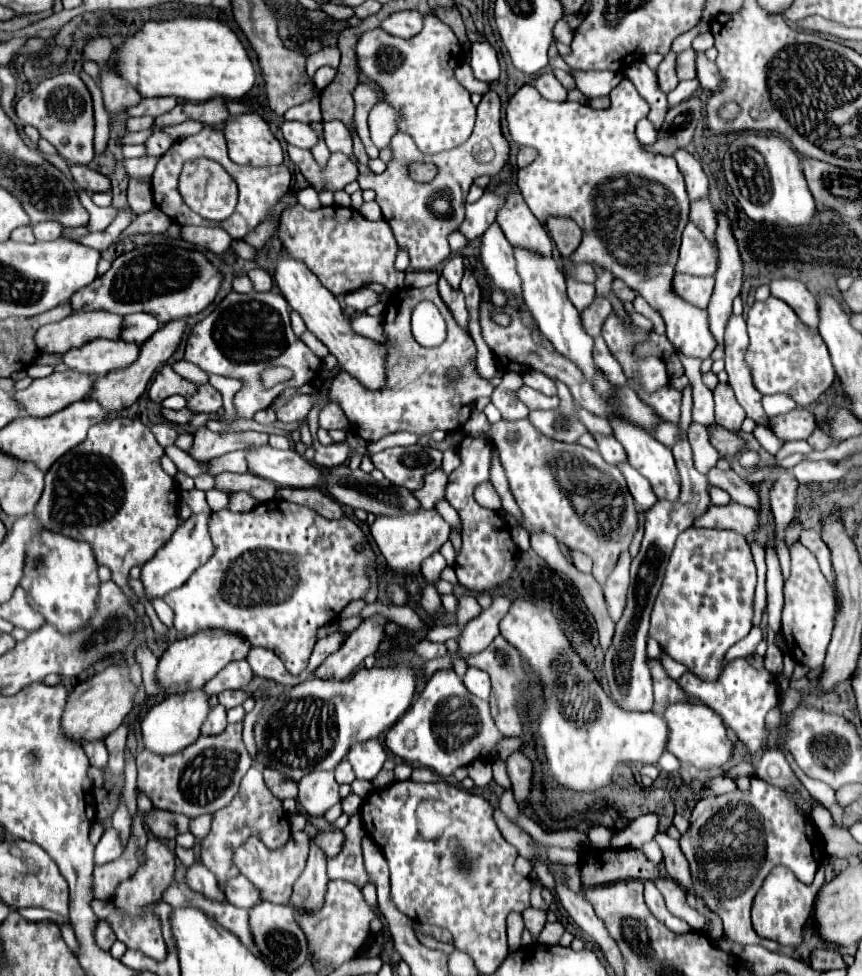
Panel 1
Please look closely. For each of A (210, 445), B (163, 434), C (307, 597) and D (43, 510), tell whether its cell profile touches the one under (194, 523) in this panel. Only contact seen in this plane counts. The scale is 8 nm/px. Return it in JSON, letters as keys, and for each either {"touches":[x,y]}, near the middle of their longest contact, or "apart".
{"A":"apart","B":"apart","C":{"touches":[202,564]},"D":{"touches":[163,545]}}

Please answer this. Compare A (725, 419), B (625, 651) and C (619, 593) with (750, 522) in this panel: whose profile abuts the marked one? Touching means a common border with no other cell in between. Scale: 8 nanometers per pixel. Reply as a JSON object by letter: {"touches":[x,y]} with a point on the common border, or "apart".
{"A":"apart","B":{"touches":[701,515]},"C":"apart"}

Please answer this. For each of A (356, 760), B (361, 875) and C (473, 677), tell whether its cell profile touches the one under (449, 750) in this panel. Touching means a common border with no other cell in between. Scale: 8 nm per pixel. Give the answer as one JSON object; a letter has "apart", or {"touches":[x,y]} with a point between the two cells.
{"A":{"touches":[385,747]},"B":"apart","C":{"touches":[470,691]}}

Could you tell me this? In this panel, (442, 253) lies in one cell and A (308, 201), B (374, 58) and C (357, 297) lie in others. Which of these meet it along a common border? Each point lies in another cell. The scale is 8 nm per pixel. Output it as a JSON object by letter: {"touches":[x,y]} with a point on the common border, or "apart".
{"A":"apart","B":{"touches":[444,150]},"C":"apart"}

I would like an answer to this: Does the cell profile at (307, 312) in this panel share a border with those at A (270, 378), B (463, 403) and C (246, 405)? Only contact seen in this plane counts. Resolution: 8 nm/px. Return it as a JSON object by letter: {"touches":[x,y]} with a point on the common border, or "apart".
{"A":"apart","B":{"touches":[366,386]},"C":{"touches":[284,298]}}

